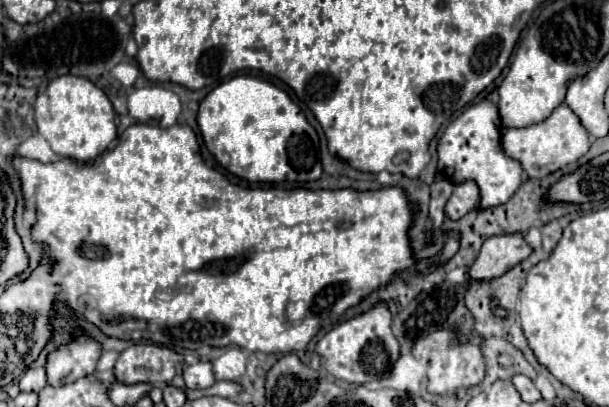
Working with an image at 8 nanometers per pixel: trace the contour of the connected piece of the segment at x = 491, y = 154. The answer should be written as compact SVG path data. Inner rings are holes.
M480 101L452 121L438 141L438 171L452 183L472 179L480 187L480 207L490 209L508 201L522 183L522 167L502 151L500 117L492 101Z

